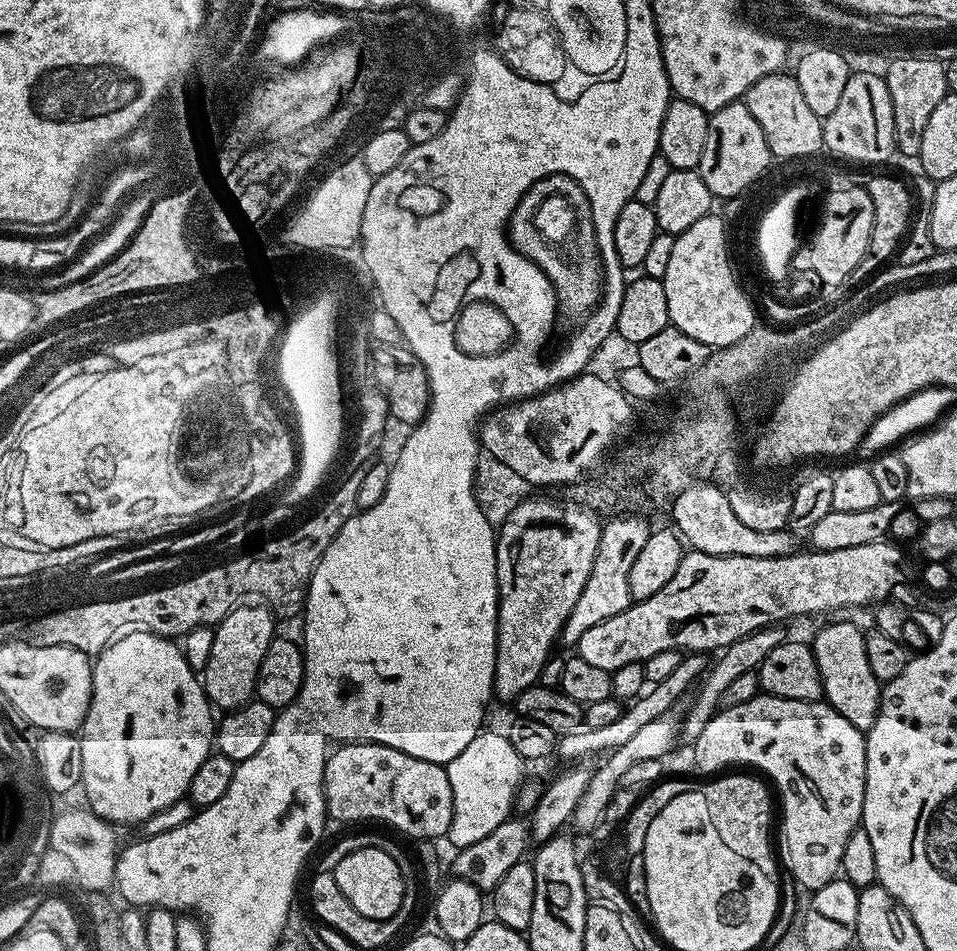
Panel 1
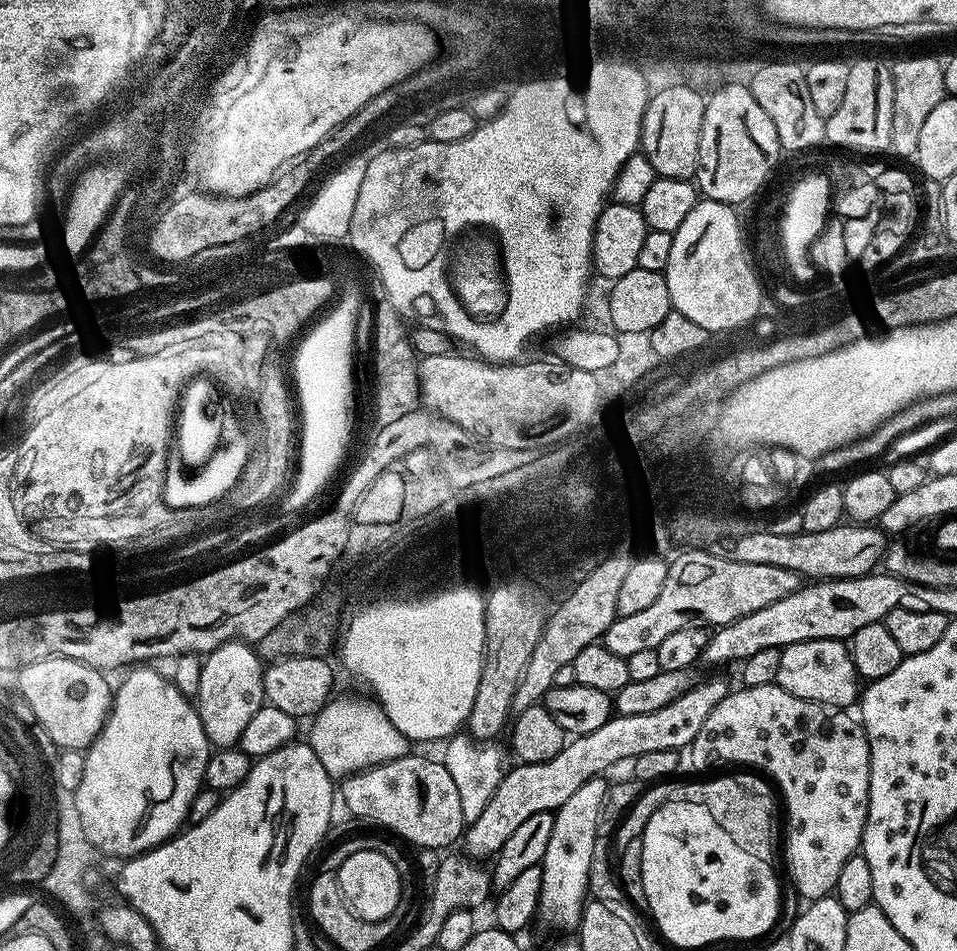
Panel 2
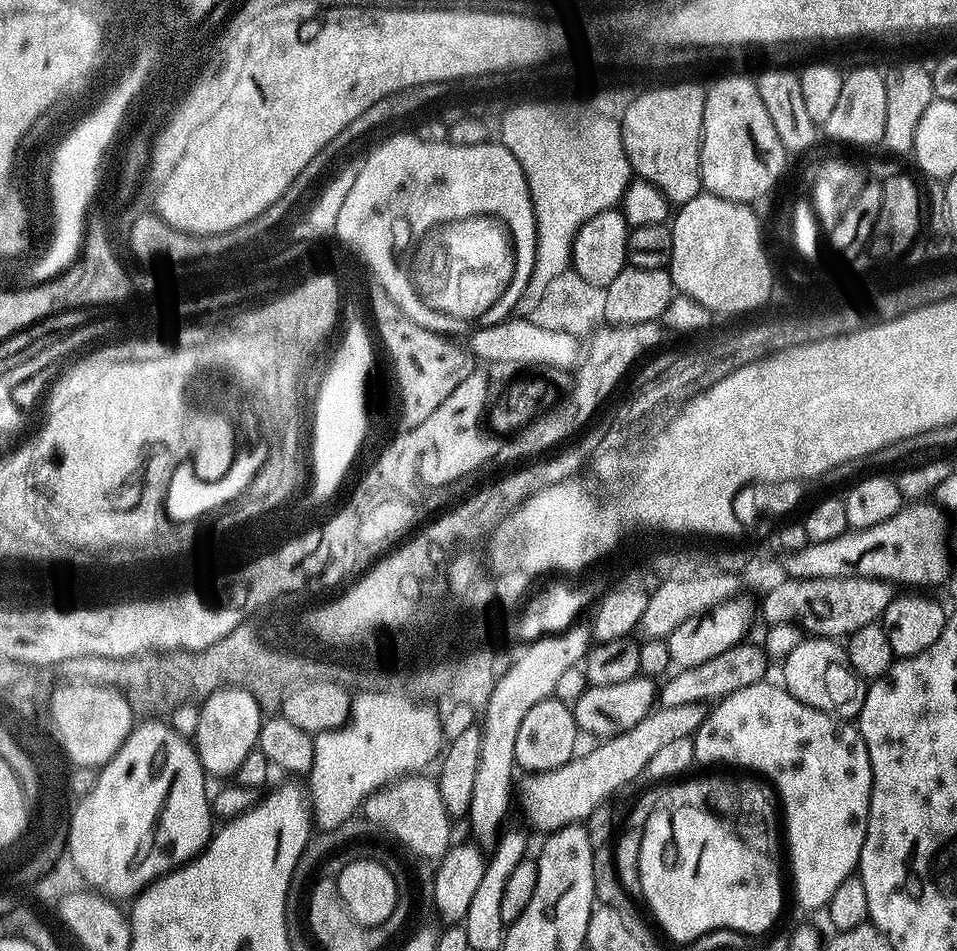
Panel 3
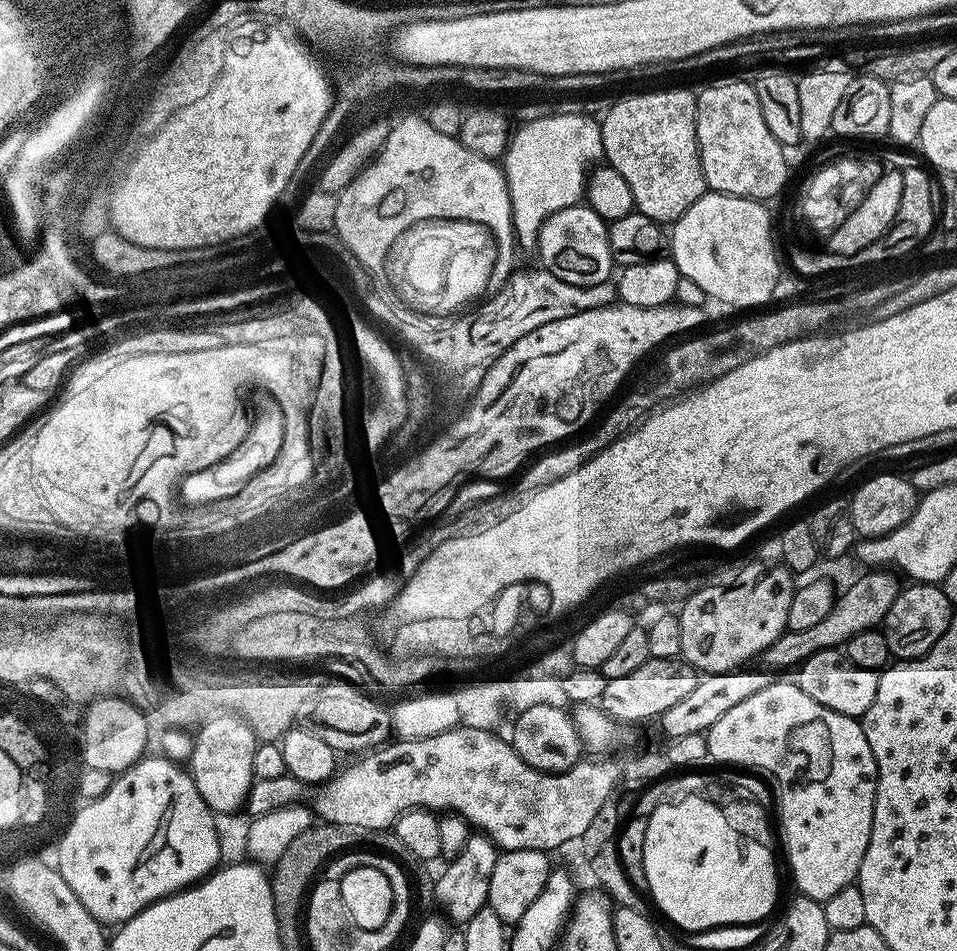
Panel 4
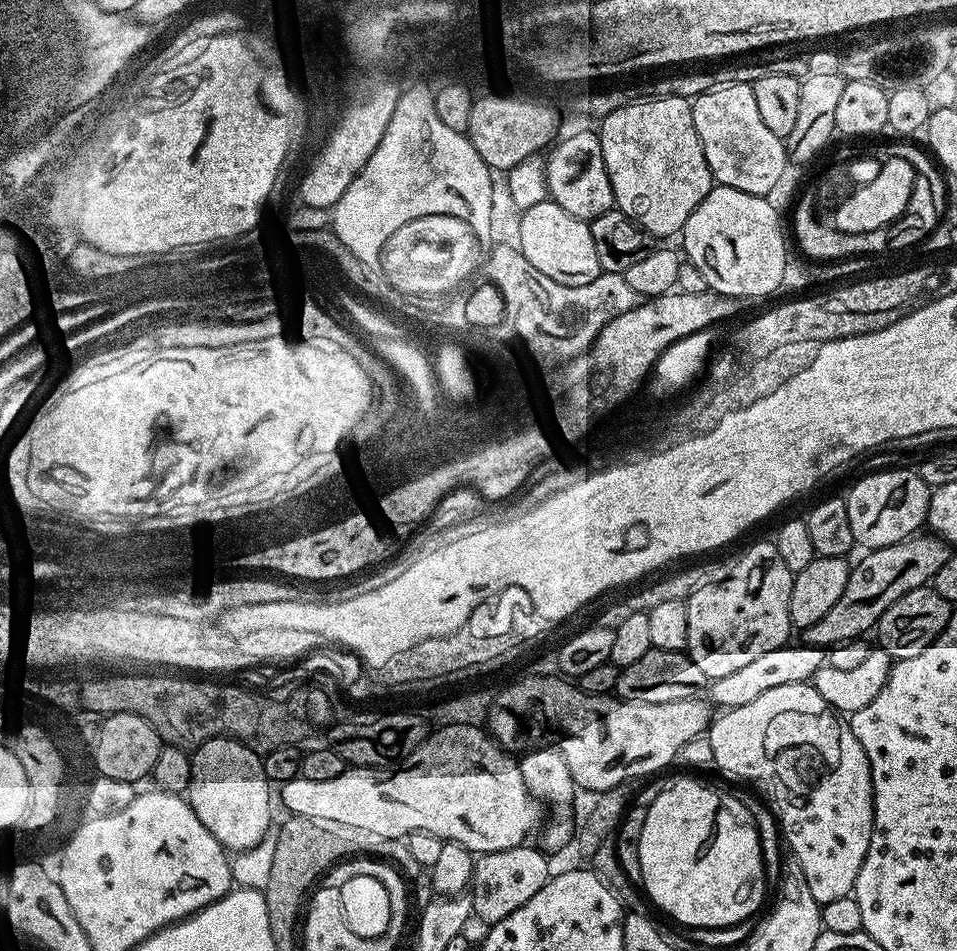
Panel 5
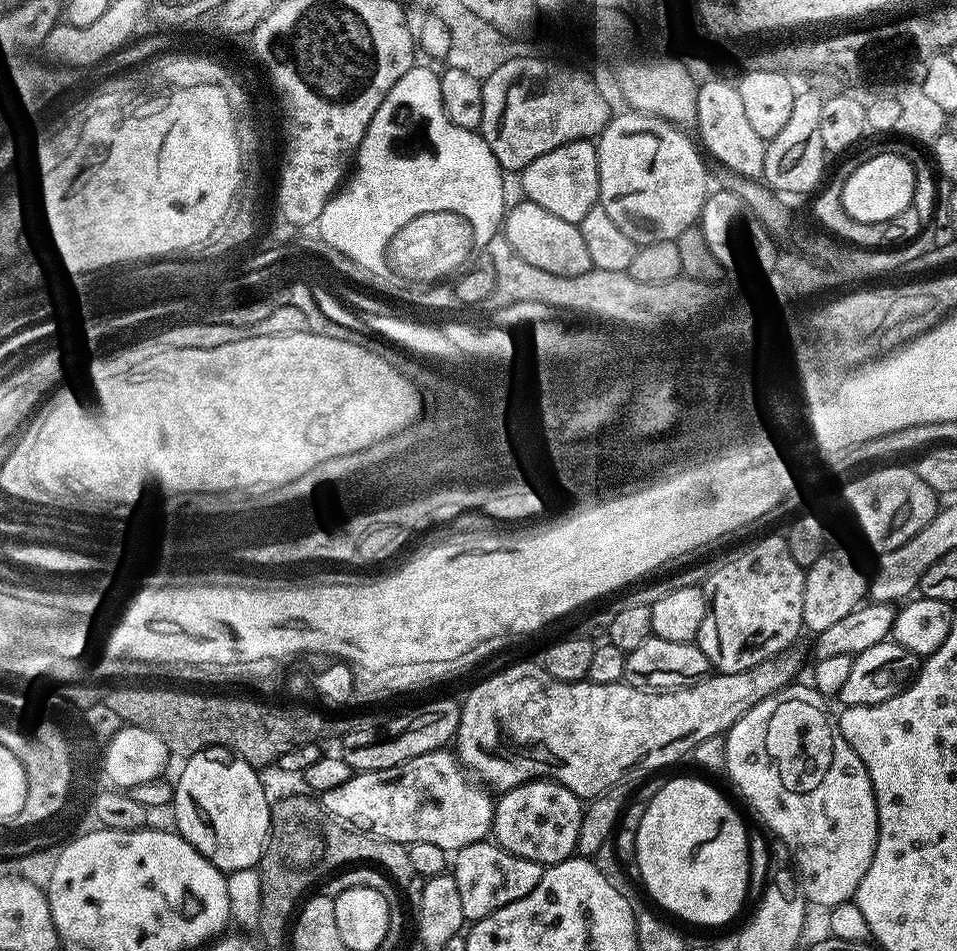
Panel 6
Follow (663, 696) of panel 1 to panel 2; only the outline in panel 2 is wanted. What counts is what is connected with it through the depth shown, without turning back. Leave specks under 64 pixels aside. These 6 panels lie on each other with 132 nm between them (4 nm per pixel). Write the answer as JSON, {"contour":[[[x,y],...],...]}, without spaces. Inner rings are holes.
{"contour":[[[891,574],[876,576],[851,576],[849,580],[821,580],[808,582],[801,586],[797,592],[774,602],[770,606],[762,606],[762,610],[754,610],[754,614],[746,614],[746,618],[738,618],[729,624],[719,625],[709,635],[706,646],[702,650],[700,660],[708,664],[732,664],[754,658],[758,650],[770,650],[771,648],[785,648],[798,642],[810,642],[811,640],[843,640],[847,641],[862,626],[881,623],[890,610],[901,607],[910,591],[907,580],[899,580]]]}

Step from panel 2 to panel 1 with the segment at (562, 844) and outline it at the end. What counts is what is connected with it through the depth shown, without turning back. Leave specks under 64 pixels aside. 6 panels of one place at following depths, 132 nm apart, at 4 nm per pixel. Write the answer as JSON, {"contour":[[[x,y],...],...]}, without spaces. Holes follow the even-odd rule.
{"contour":[[[671,711],[662,714],[662,718],[654,718],[654,722],[642,726],[642,730],[638,730],[638,734],[634,734],[634,738],[630,738],[630,742],[626,742],[626,746],[613,748],[603,757],[604,762],[600,769],[595,769],[591,773],[589,785],[586,786],[585,793],[582,794],[581,801],[578,802],[578,806],[572,814],[571,823],[573,825],[577,824],[582,831],[591,833],[602,818],[602,810],[606,810],[606,802],[610,802],[610,798],[620,787],[622,774],[626,774],[626,770],[630,770],[630,766],[634,766],[638,762],[664,760],[667,757],[667,752],[675,746],[676,742],[678,743],[678,718],[676,720],[676,715],[675,711]]]}

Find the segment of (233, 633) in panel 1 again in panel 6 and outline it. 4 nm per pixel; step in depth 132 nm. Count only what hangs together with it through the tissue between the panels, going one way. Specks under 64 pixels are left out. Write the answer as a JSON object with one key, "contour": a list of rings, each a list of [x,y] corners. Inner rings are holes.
{"contour":[[[207,748],[187,757],[183,764],[180,777],[174,780],[170,803],[170,811],[172,810],[172,816],[176,819],[175,831],[222,873],[256,868],[264,859],[264,849],[268,846],[272,831],[272,804],[264,793],[264,784],[260,781],[259,774],[256,773],[259,771],[227,748]]]}

